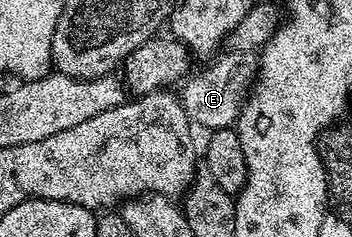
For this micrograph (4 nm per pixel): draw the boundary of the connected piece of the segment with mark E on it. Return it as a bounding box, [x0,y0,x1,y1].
[178,53,257,132]

